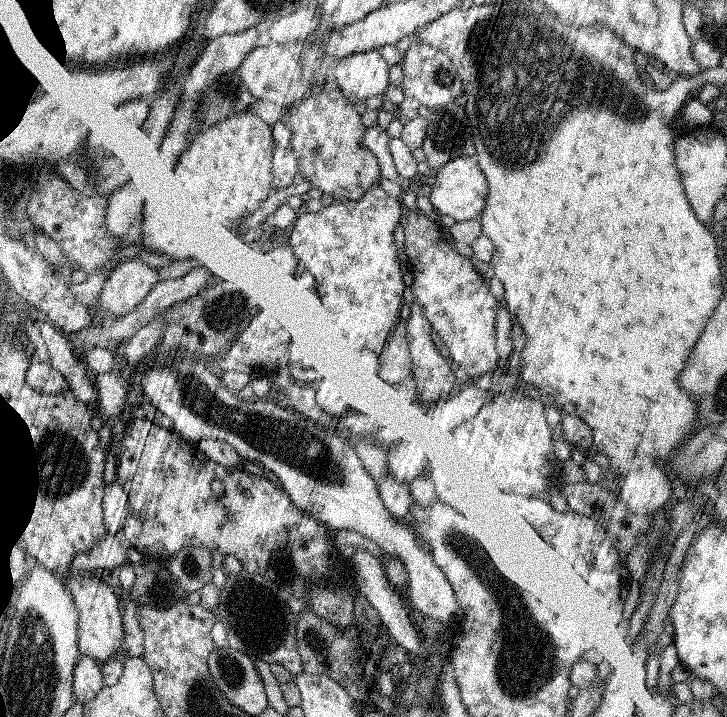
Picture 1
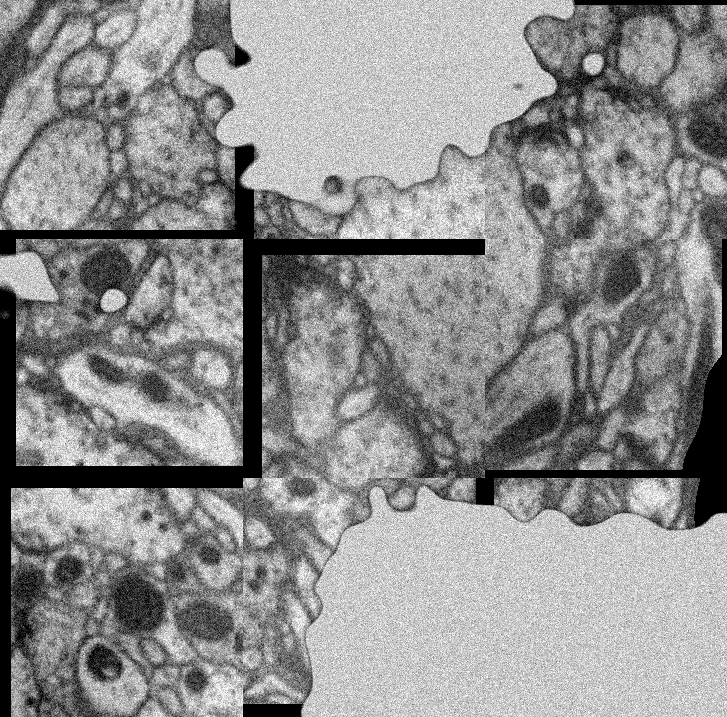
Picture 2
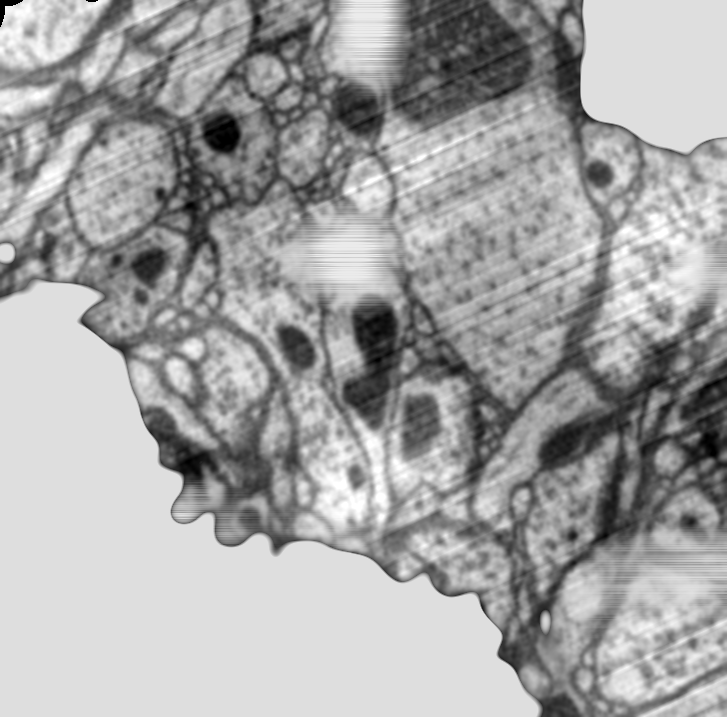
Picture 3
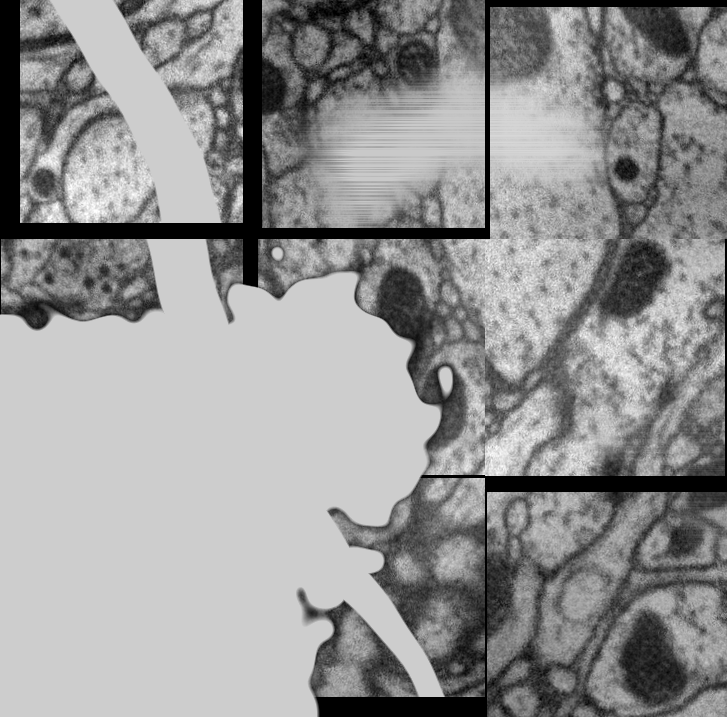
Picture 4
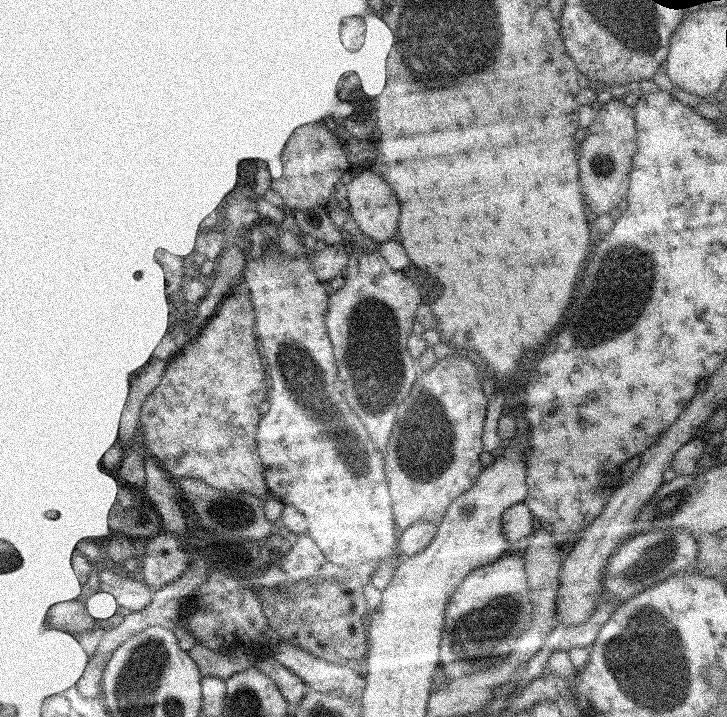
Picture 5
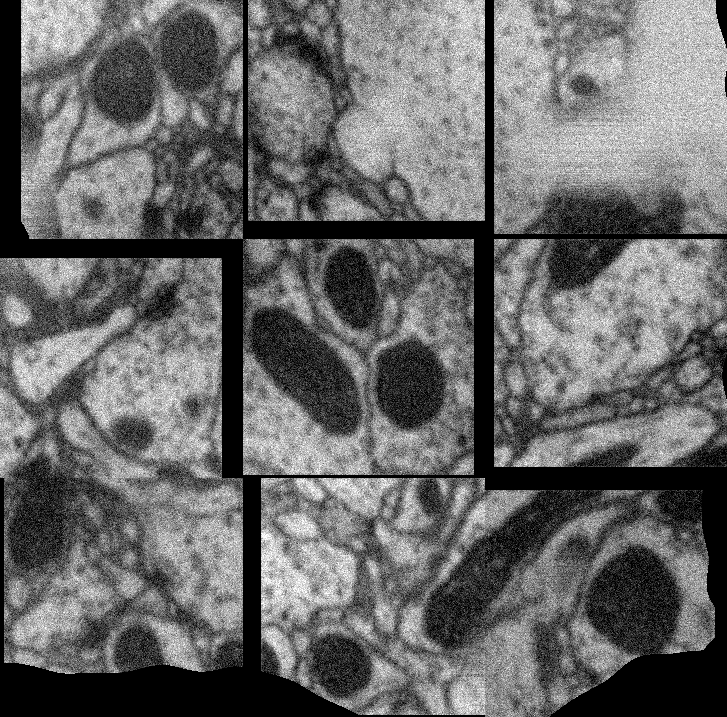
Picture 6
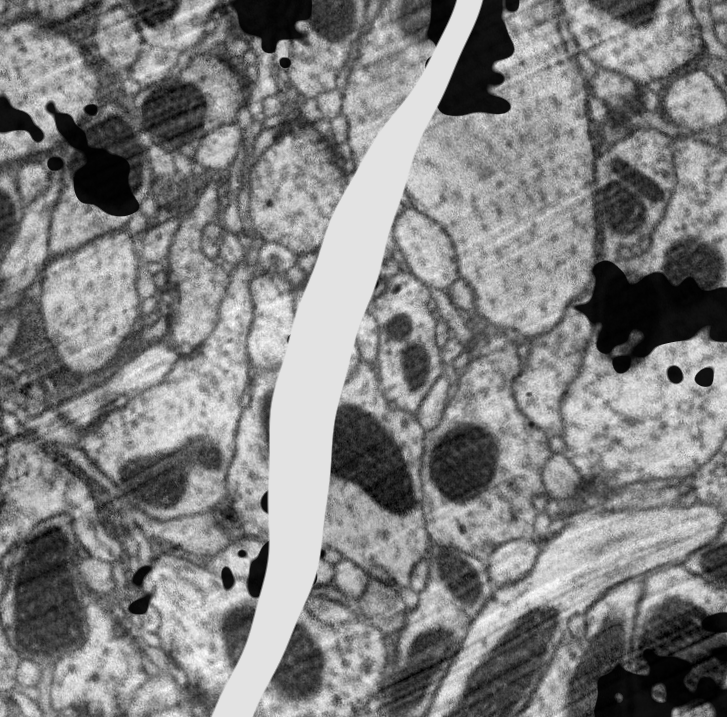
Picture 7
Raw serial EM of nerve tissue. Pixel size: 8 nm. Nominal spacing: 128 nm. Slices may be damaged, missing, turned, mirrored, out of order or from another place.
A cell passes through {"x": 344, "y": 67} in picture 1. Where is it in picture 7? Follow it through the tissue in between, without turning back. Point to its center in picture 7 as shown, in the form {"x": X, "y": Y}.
{"x": 219, "y": 150}

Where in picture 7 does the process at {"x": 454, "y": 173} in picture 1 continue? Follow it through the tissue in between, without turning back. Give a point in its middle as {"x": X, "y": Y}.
{"x": 431, "y": 258}

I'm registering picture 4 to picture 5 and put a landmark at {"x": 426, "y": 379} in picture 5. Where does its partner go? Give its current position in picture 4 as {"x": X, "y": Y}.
{"x": 447, "y": 357}

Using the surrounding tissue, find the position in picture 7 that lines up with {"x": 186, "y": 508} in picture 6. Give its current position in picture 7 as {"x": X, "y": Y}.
{"x": 193, "y": 575}

